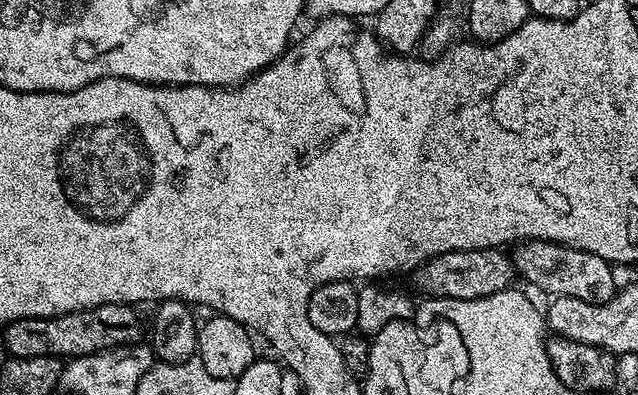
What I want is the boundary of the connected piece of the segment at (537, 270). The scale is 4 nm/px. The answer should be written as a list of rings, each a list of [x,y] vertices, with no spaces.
[[[524,240],[511,251],[512,264],[516,273],[532,286],[545,290],[548,296],[577,298],[587,302],[609,302],[616,295],[616,285],[612,275],[613,263],[602,260],[590,252],[570,248],[553,242],[533,242]]]

